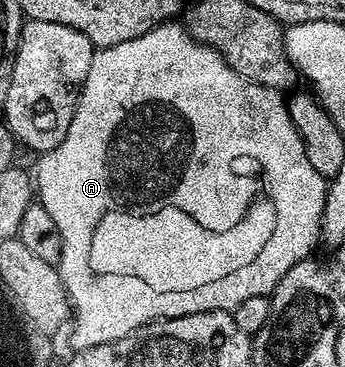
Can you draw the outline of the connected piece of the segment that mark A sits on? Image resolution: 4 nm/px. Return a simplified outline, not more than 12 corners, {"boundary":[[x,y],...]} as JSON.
{"boundary":[[178,21],[37,159],[78,349],[320,243],[283,92]]}

